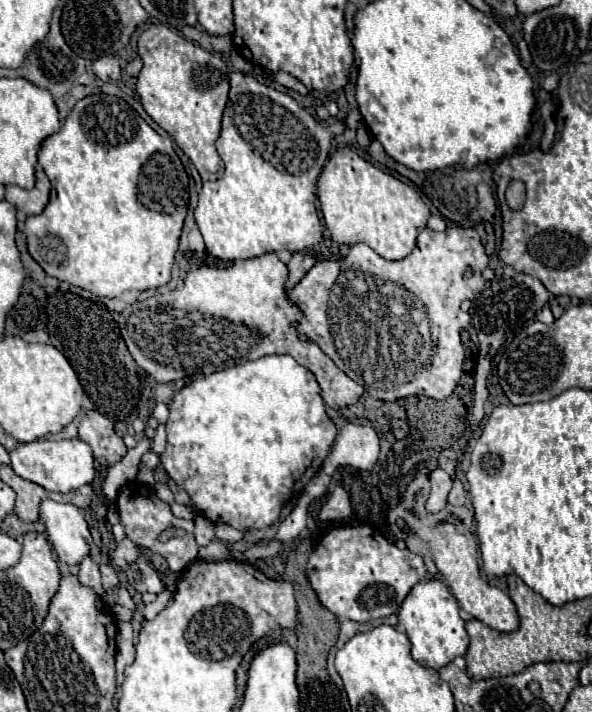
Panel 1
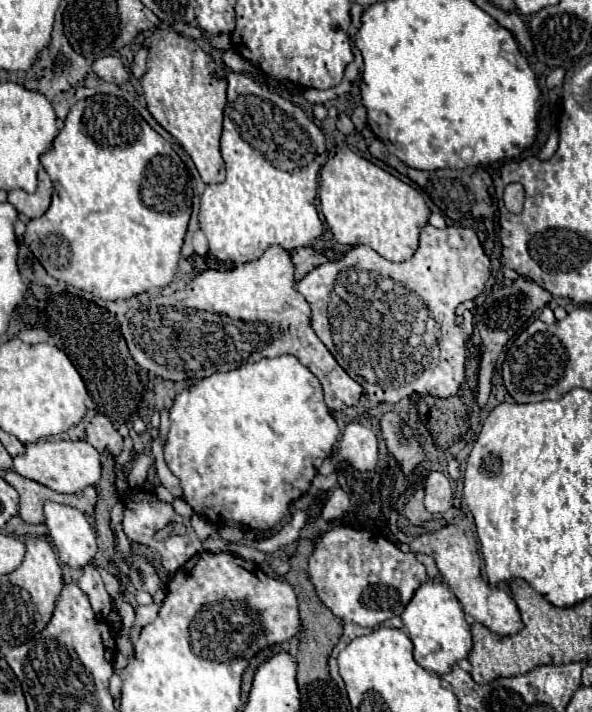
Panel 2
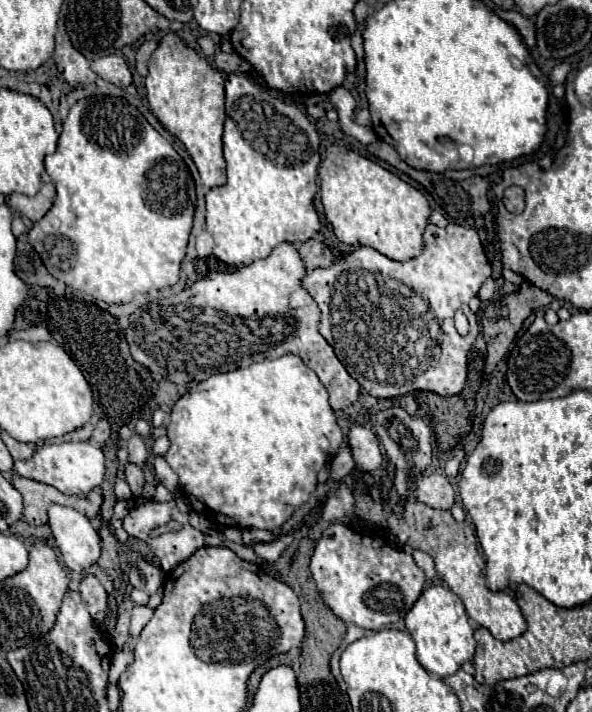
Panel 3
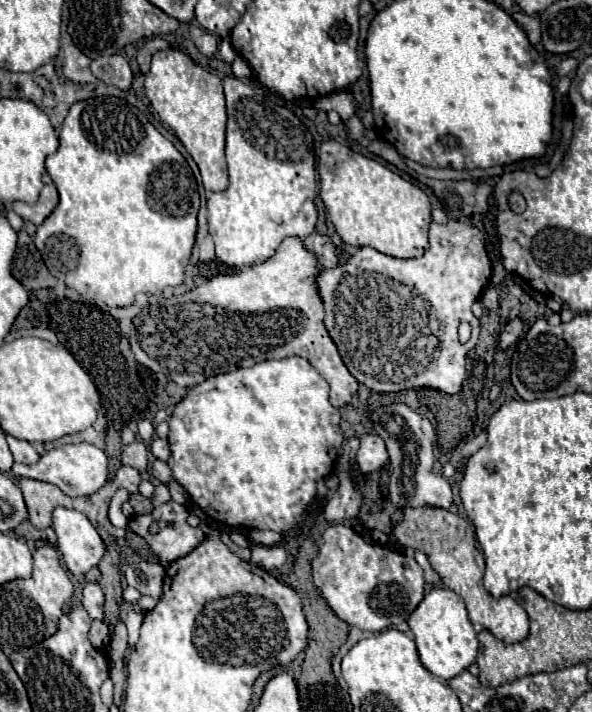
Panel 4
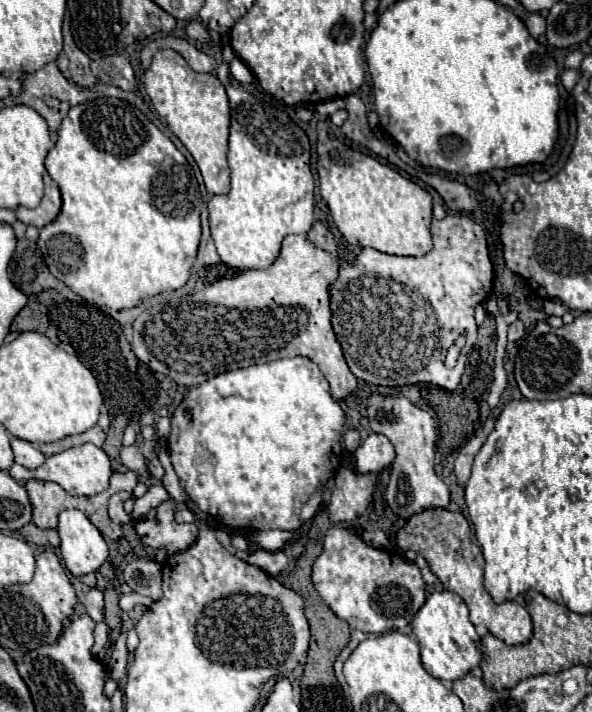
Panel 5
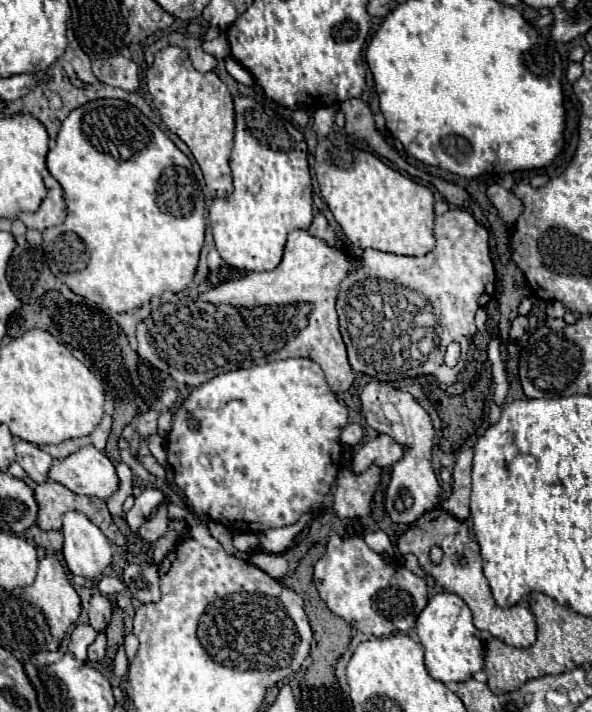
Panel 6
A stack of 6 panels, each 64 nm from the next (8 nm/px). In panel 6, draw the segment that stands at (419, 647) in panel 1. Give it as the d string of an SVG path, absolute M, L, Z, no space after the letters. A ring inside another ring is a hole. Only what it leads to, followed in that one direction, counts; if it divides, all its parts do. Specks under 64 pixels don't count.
M440 592L432 596L426 608L418 614L416 634L424 646L426 670L440 682L462 682L484 666L484 642L480 632L472 624L472 614L464 600L452 592Z

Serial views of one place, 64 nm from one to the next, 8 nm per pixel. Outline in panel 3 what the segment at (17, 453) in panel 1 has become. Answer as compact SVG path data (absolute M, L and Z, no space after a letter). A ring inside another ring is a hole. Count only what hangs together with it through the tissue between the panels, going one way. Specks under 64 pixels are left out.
M62 442L62 444L42 444L34 450L30 460L14 462L16 474L54 486L62 494L86 494L104 480L104 454L98 446L90 442Z

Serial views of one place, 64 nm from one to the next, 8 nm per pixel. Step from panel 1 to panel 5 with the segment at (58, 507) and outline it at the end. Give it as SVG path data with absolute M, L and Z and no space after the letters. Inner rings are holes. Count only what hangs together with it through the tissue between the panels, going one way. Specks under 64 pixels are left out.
M62 510L58 514L60 552L66 568L74 576L96 572L108 558L108 546L98 528L80 510Z

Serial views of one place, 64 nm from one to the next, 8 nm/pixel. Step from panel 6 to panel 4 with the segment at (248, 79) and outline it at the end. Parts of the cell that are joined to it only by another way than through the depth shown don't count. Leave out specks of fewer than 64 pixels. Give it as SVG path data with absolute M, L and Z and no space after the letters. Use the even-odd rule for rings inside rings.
M236 56L236 60L232 62L232 72L236 78L248 78L252 72L250 72L250 66L244 62L244 58Z

